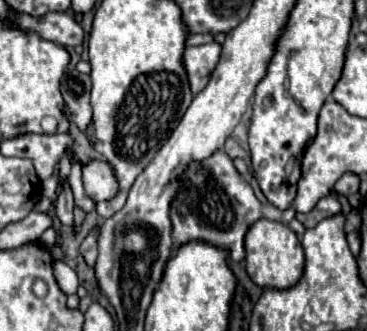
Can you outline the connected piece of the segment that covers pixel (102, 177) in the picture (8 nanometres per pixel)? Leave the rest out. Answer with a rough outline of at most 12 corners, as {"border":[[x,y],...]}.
{"border":[[104,162],[84,166],[84,192],[94,200],[118,194],[118,182]]}

